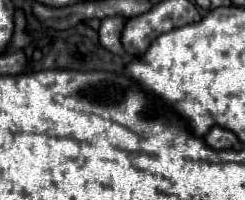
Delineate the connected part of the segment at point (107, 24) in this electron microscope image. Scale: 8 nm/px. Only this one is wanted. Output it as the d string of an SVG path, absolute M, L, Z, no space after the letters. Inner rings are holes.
M113 16L113 18L105 18L101 22L101 28L99 28L101 46L111 50L113 54L123 54L123 46L119 40L119 32L123 28L123 22L125 22L123 16Z

